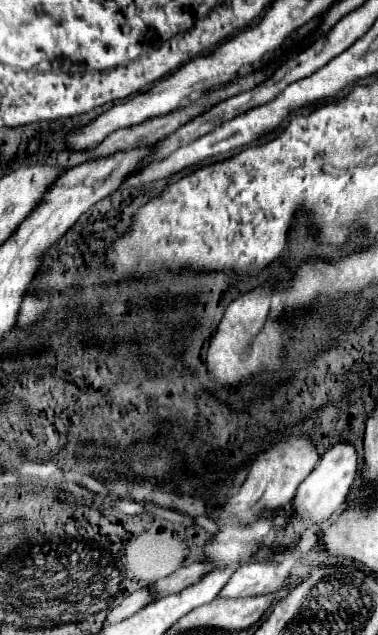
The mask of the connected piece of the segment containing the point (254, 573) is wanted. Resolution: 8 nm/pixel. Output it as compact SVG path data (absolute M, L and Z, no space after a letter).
M246 564L242 566L228 584L220 590L218 598L250 598L250 596L264 596L276 592L284 584L284 578L274 574L274 566L270 564Z

